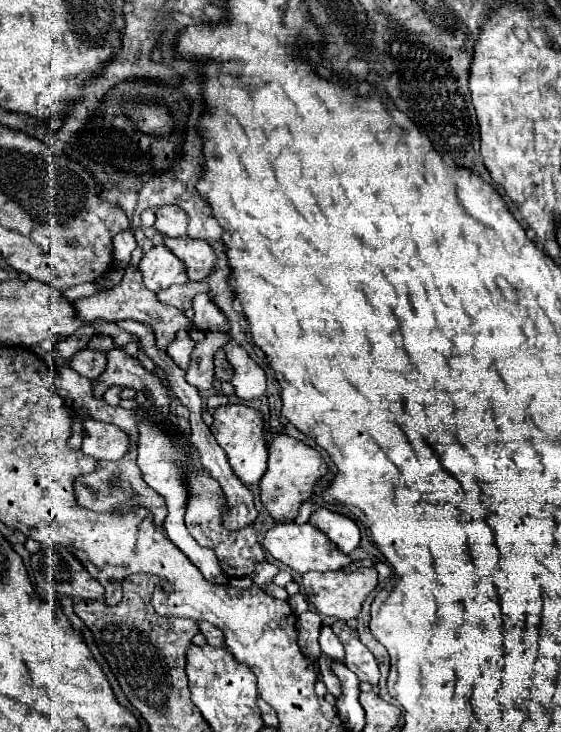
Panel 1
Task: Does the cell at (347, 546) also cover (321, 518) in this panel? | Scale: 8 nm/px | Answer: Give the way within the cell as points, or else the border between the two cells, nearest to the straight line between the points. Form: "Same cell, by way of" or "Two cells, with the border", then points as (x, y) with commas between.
Same cell, by way of (354, 540), (335, 520)

